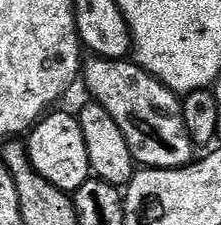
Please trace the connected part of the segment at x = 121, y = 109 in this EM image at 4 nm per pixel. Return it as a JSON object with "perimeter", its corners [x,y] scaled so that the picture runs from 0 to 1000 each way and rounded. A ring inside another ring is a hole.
{"perimeter":[[[398,258],[371,293],[367,351],[412,413],[407,431],[434,462],[457,467],[575,618],[575,653],[593,667],[606,720],[643,747],[679,751],[814,751],[869,720],[882,649],[842,582],[824,444],[805,418],[719,369],[679,324],[647,316],[615,276],[570,262],[557,271],[484,267],[475,258]]]}

